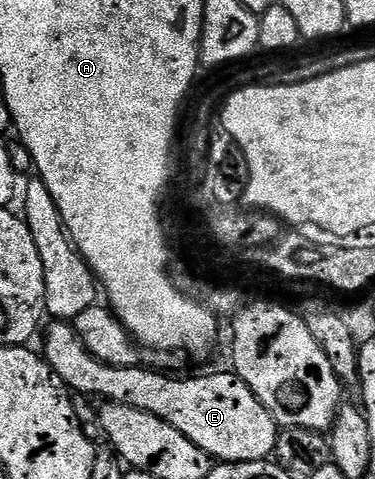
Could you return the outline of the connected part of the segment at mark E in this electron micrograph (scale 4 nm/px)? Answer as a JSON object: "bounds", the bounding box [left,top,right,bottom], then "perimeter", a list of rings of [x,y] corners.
{"bounds":[44,321,280,463],"perimeter":[[[55,321],[54,327],[46,334],[46,350],[44,357],[54,374],[75,395],[91,394],[97,400],[119,402],[137,410],[148,412],[176,428],[176,432],[184,432],[196,448],[200,448],[212,460],[219,463],[227,462],[260,462],[269,459],[275,453],[280,427],[274,417],[266,411],[264,404],[260,404],[258,397],[244,384],[244,380],[233,372],[227,374],[206,374],[203,378],[169,378],[166,374],[157,374],[154,370],[142,370],[141,365],[127,366],[119,364],[109,366],[100,359],[93,358],[84,348],[80,336],[73,325]]]}

